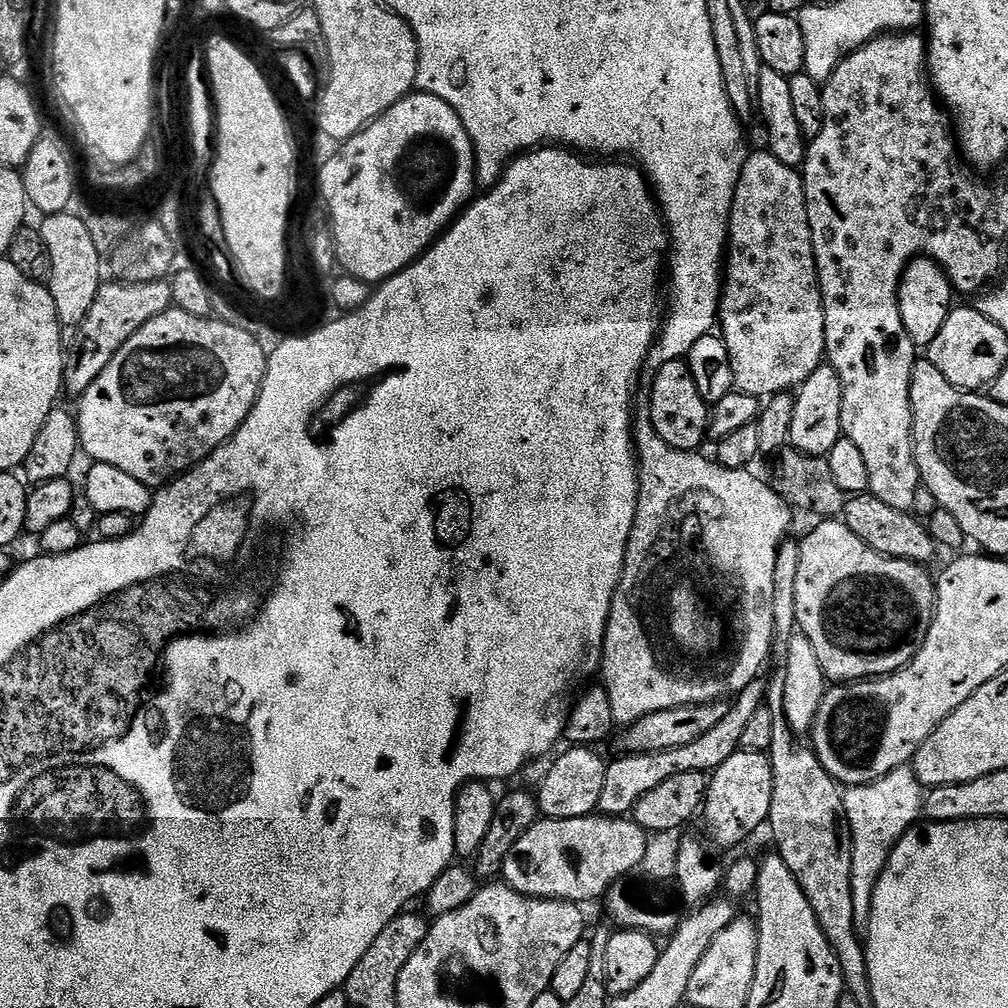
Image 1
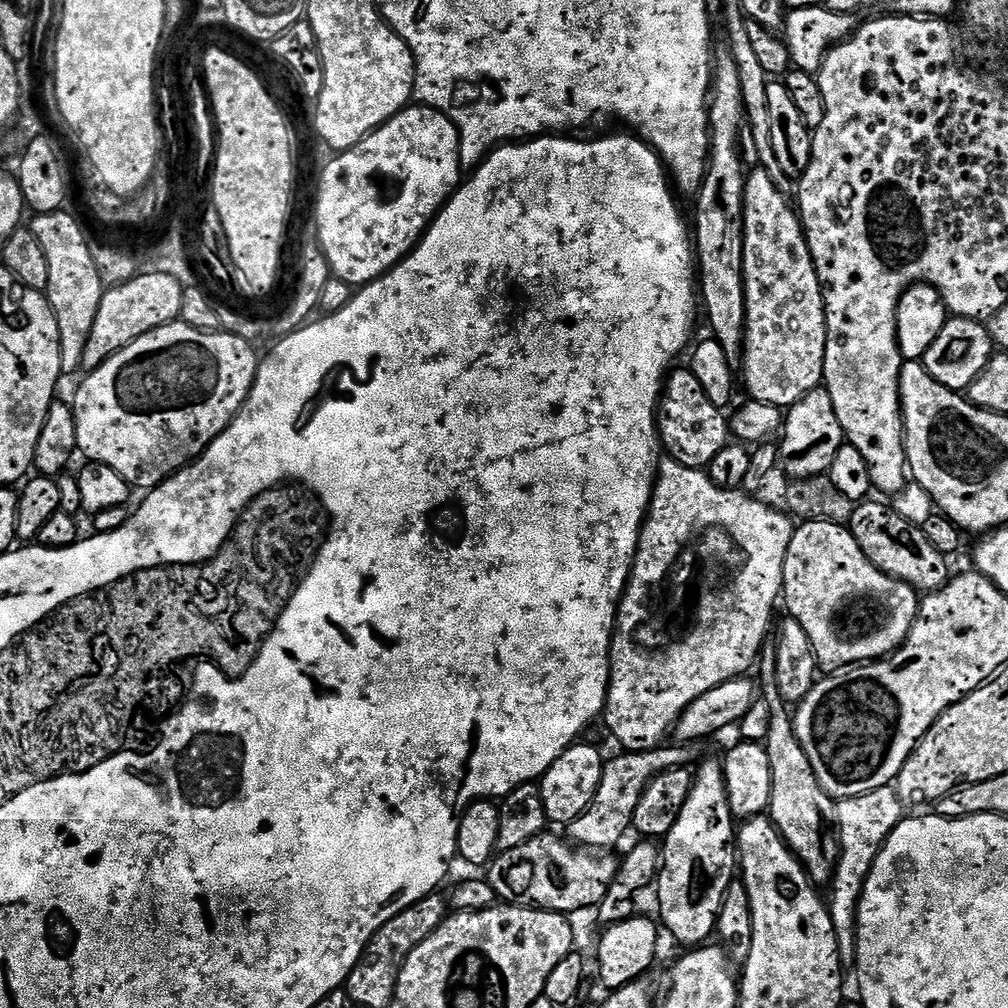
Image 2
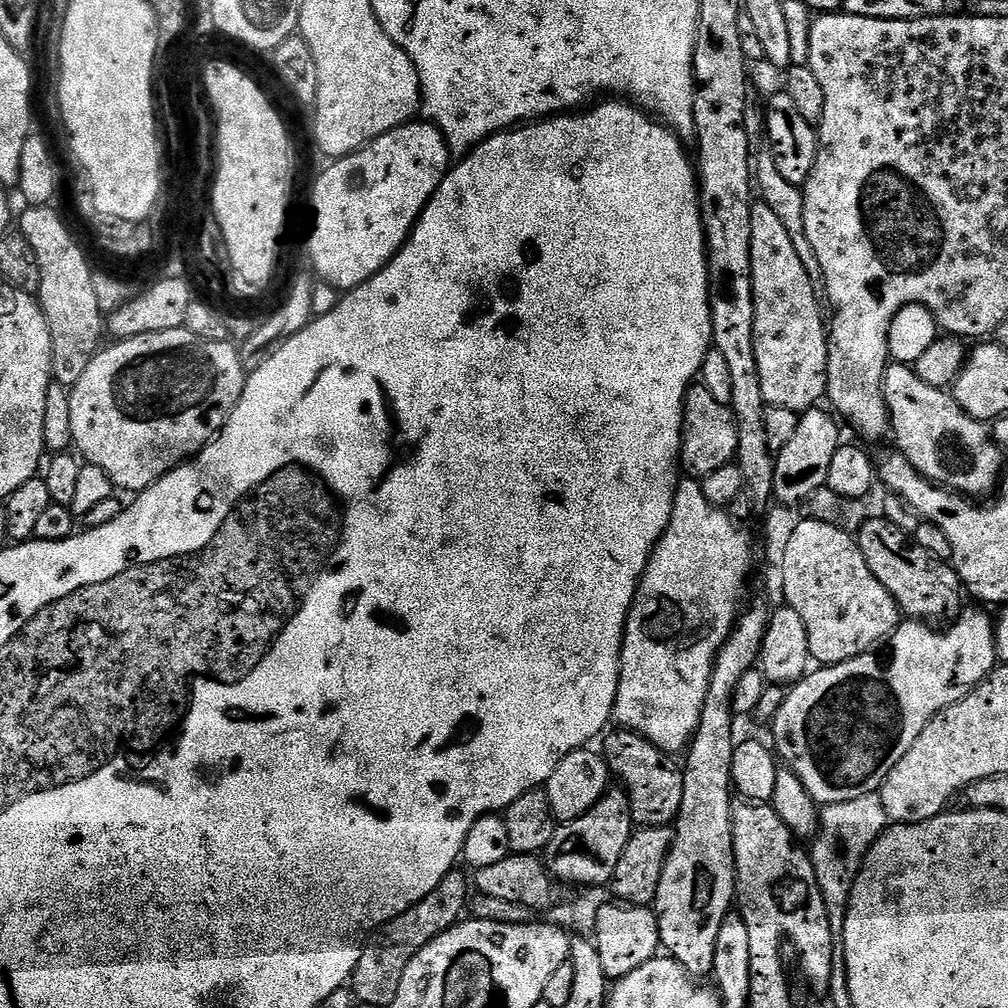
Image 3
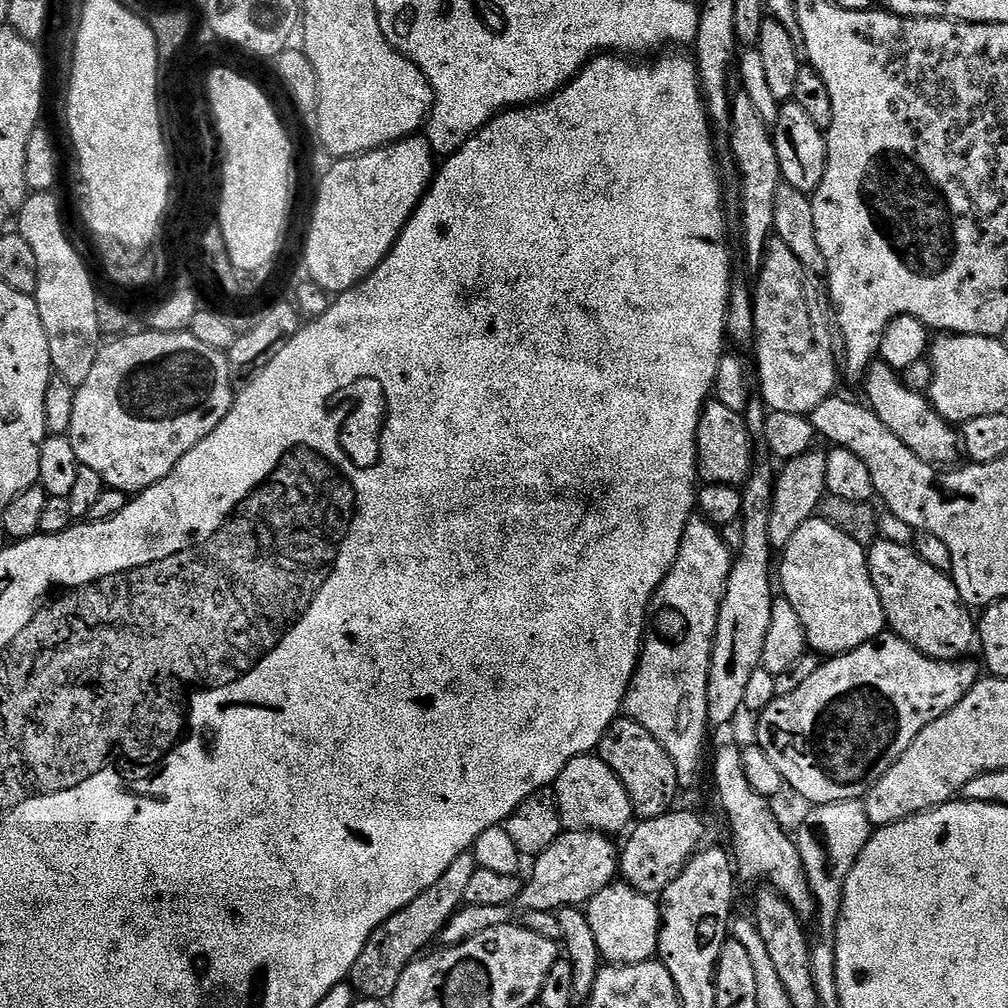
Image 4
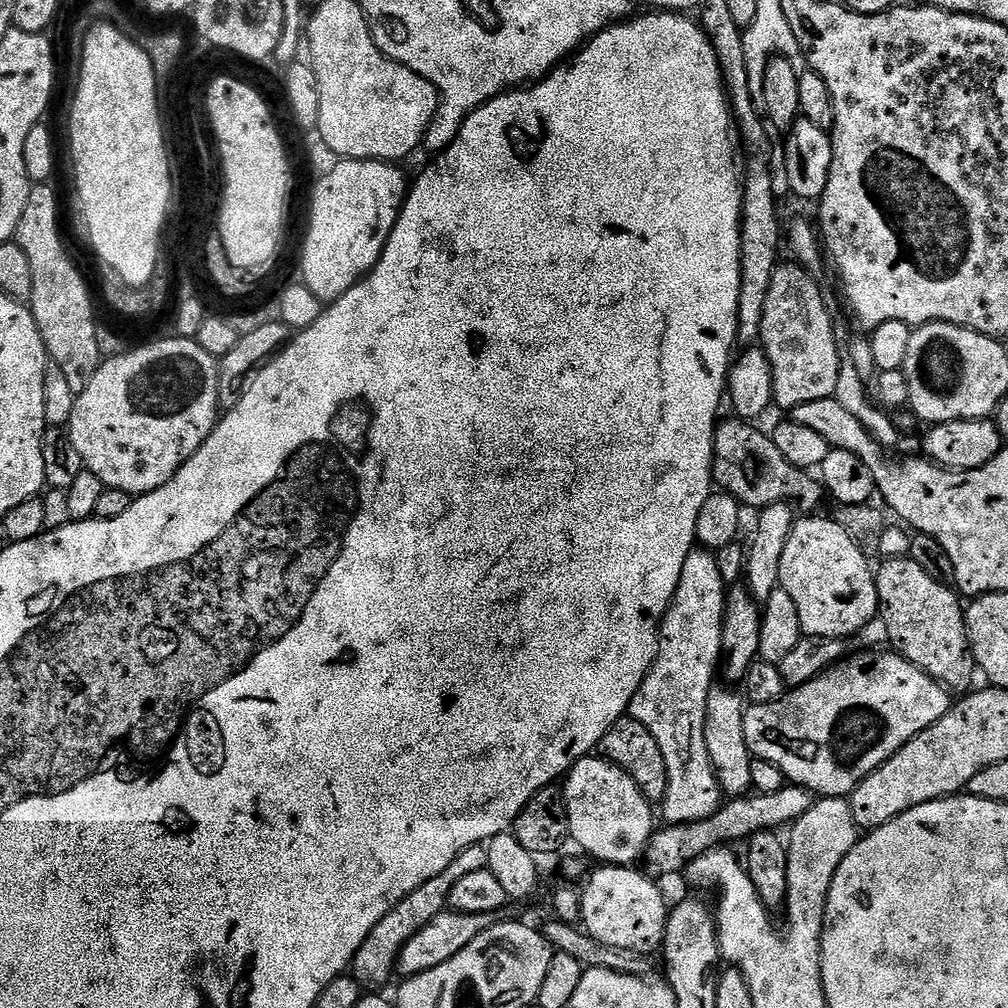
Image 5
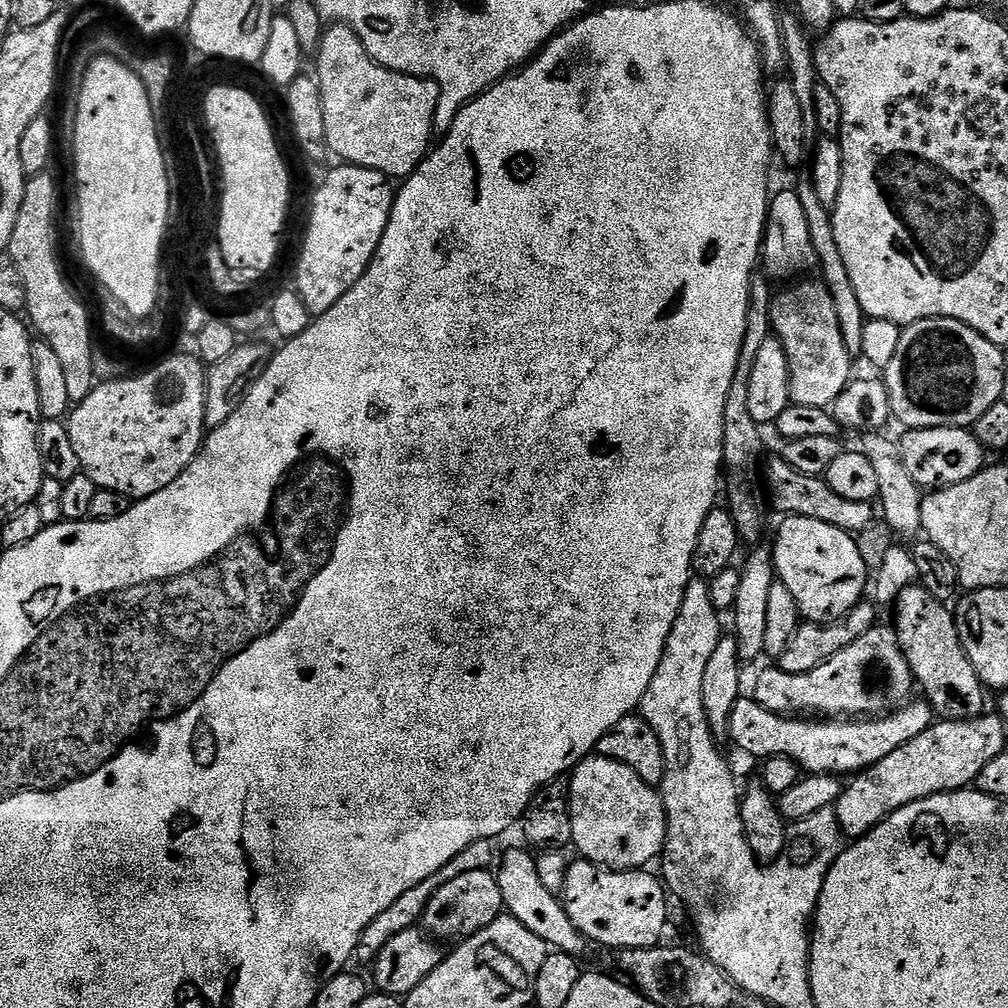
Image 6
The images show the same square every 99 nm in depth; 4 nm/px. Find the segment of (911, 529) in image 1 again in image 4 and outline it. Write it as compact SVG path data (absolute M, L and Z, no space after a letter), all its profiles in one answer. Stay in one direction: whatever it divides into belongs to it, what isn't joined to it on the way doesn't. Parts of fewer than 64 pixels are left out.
M877 538L867 549L870 578L878 590L887 627L935 660L962 660L978 644L978 624L962 602L951 575L922 562L915 547Z

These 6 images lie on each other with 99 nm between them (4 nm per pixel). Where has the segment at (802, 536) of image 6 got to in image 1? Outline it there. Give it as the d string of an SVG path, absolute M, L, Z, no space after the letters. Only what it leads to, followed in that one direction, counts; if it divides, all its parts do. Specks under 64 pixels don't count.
M828 518L820 524L805 540L799 541L800 557L798 558L798 582L794 582L794 598L796 599L796 622L799 631L806 638L810 638L810 646L814 646L814 654L818 654L818 662L822 666L825 677L832 682L851 682L867 680L877 676L889 676L898 672L913 660L926 642L926 634L932 625L932 615L936 612L936 585L933 577L928 577L928 568L919 564L912 564L909 560L897 560L894 556L883 556L874 549L868 548L862 538L854 535L839 519Z

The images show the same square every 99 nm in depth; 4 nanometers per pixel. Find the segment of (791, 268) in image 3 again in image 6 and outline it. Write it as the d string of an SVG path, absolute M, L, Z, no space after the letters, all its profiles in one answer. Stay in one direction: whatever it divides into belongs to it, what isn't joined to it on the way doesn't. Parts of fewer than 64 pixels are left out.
M817 282L817 284L796 284L793 283L791 286L788 287L792 287L793 288L788 288L785 290L785 292L780 292L777 291L775 293L774 299L772 301L772 315L771 315L771 331L774 333L775 339L779 340L780 345L782 346L782 350L784 350L786 352L786 362L788 363L788 366L790 368L790 401L793 404L797 404L798 406L818 406L819 408L826 408L826 409L831 409L835 400L838 399L839 395L842 394L843 390L845 387L847 387L849 381L851 381L853 379L854 373L852 373L852 356L850 353L848 353L848 344L846 341L844 341L844 328L842 325L842 318L840 317L840 315L838 315L837 311L834 310L834 300L831 297L831 292L830 290L827 288L826 284L823 282Z

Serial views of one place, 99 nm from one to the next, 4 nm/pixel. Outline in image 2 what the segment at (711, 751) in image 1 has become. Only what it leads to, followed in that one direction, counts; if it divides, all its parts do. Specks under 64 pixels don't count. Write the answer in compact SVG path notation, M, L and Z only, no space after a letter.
M665 742L654 750L641 752L621 751L620 756L608 756L604 761L602 782L598 782L598 790L586 811L567 825L566 836L573 845L583 846L588 850L612 850L612 847L632 828L634 810L638 810L638 802L642 802L642 794L647 790L655 776L669 772L671 768L688 768L701 759L701 745L693 742Z

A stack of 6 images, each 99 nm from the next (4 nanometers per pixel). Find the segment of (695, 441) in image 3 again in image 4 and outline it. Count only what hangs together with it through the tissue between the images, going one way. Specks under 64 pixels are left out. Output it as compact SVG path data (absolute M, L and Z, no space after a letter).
M717 399L705 404L696 435L699 479L704 484L747 484L754 467L752 444L754 438L748 433L748 424L741 413L722 406L722 402Z

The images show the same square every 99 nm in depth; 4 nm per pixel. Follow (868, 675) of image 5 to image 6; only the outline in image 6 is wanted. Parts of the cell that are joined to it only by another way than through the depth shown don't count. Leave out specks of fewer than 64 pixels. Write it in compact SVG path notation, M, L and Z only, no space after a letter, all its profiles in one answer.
M742 698L734 706L734 714L730 714L730 730L728 736L748 756L788 756L800 765L805 773L831 772L833 774L859 774L864 769L882 762L886 754L894 754L898 746L910 742L910 738L918 738L934 723L932 705L923 699L916 698L896 709L895 712L879 718L793 718L788 714L777 714L766 710L756 700Z

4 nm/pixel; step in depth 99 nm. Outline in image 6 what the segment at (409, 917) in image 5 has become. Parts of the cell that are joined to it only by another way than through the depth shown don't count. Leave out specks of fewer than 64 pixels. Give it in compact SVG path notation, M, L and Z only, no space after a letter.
M479 840L466 846L466 850L462 850L462 854L458 854L453 860L446 862L446 866L442 866L442 870L438 870L438 874L430 874L430 878L426 878L426 882L418 882L418 886L414 886L414 890L406 890L406 894L402 894L402 898L398 898L398 902L393 902L388 909L382 910L382 914L378 914L378 918L374 918L374 922L370 922L370 926L366 926L356 947L355 959L361 960L364 966L371 965L372 961L376 959L378 950L382 950L382 946L386 946L386 942L390 942L390 938L394 938L394 934L402 934L402 930L415 928L421 923L430 898L434 898L434 894L438 894L438 890L442 886L446 886L446 882L458 878L458 874L466 874L470 870L479 868L488 868L492 860L492 847L494 844L490 840Z

